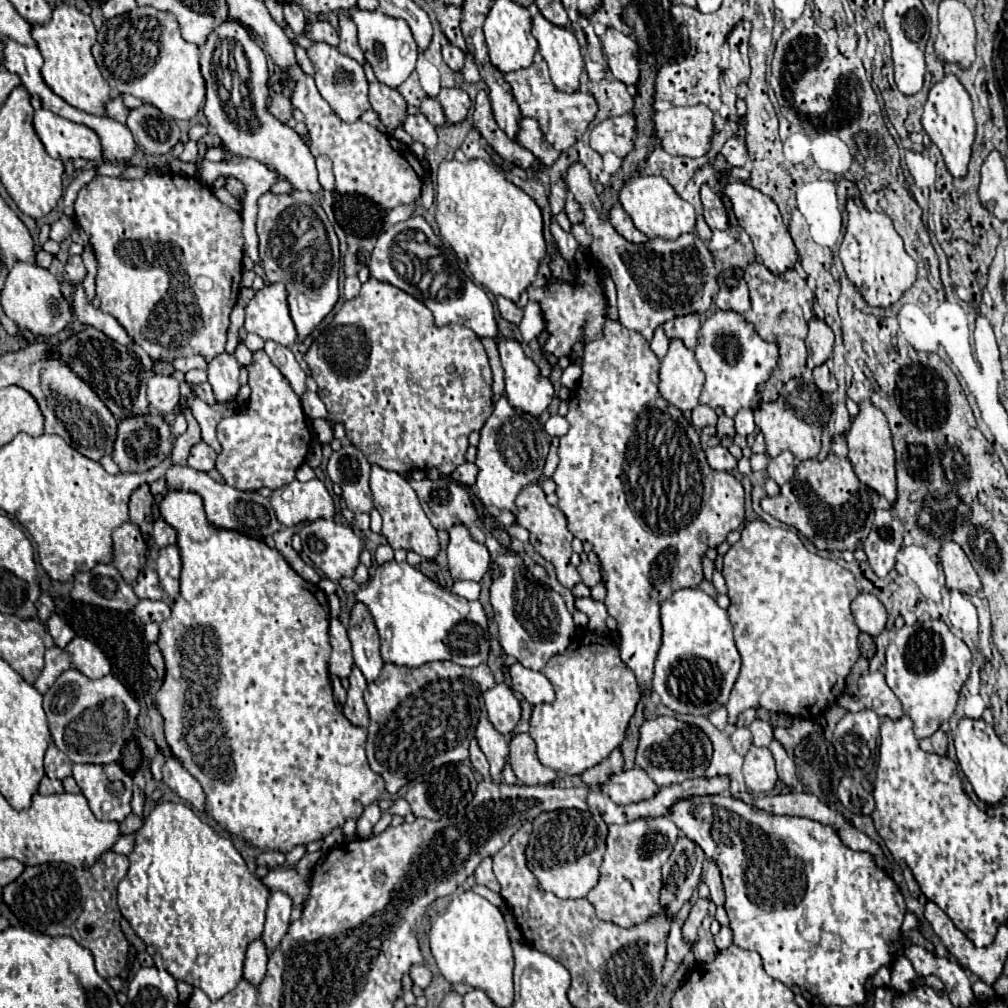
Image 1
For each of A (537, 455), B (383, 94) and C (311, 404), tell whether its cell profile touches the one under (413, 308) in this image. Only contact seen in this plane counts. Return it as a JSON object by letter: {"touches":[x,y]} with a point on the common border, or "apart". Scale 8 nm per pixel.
{"A":{"touches":[488,417]},"B":"apart","C":{"touches":[322,401]}}

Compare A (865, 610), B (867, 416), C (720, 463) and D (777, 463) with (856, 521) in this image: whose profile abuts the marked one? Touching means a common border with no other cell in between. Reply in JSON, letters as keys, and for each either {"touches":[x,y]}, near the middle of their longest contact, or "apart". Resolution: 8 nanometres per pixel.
{"A":"apart","B":{"touches":[859,479]},"C":"apart","D":{"touches":[792,477]}}

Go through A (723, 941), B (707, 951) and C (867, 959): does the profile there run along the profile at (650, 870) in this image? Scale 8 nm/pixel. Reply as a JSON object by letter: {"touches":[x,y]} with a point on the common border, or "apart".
{"A":"apart","B":"apart","C":{"touches":[675,824]}}

